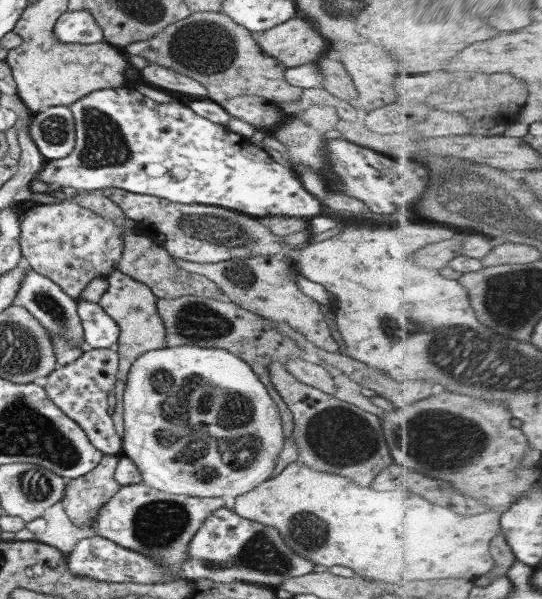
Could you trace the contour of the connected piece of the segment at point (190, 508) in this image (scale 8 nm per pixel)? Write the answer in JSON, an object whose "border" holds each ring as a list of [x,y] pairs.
{"border":[[[139,482],[120,486],[97,511],[91,529],[95,535],[111,540],[121,548],[151,556],[161,568],[165,568],[165,573],[181,581],[185,579],[181,564],[187,560],[187,542],[199,530],[203,520],[221,506],[224,506],[224,498],[219,496],[199,498],[167,494]]]}

